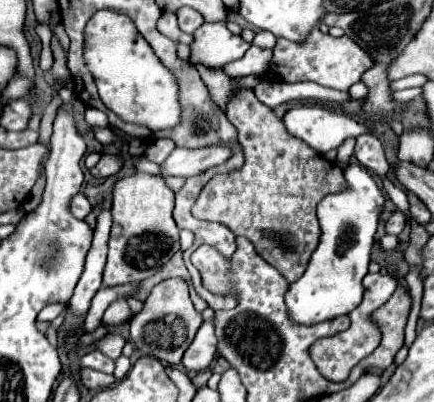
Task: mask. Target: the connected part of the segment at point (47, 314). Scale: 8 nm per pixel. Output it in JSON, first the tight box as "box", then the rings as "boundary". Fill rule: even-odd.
{"box":[37,303,67,321],"boundary":[[[63,303],[47,305],[47,307],[43,307],[43,311],[37,315],[37,321],[53,321],[63,309],[67,309],[67,305],[63,305]]]}

